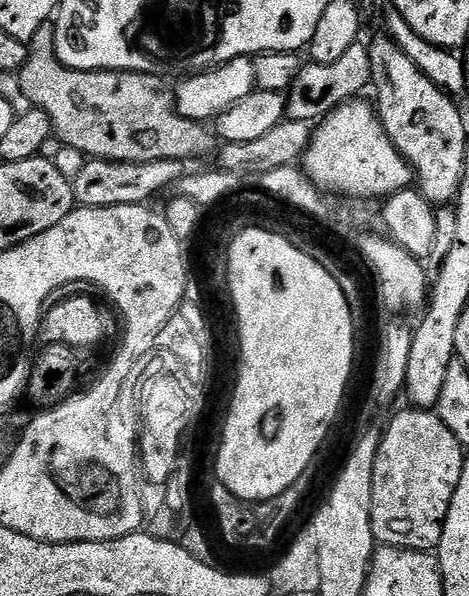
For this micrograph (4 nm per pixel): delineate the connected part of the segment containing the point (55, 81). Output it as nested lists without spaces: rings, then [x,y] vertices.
[[[42,26],[38,33],[34,33],[28,47],[28,60],[18,74],[22,93],[30,99],[35,110],[50,117],[53,132],[59,136],[63,146],[80,150],[88,159],[109,159],[115,163],[149,163],[167,159],[189,161],[195,155],[206,154],[214,144],[205,124],[179,115],[173,92],[160,84],[163,83],[161,76],[147,75],[144,71],[75,71],[56,55],[51,26]]]

